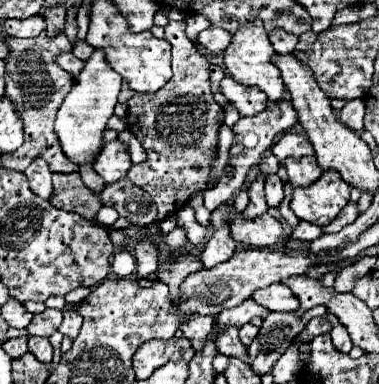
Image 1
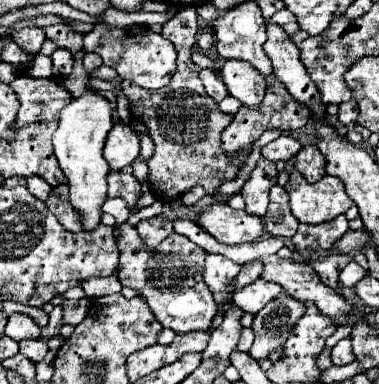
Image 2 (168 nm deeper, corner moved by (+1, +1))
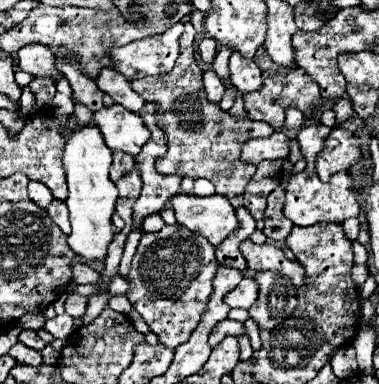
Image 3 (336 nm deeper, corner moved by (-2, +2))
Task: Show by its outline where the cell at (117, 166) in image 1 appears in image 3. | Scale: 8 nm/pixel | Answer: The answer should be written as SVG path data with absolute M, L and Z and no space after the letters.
M120 105L102 107L96 111L94 123L100 125L104 141L112 151L124 151L132 157L136 157L142 145L150 139L150 131L142 123L140 115Z

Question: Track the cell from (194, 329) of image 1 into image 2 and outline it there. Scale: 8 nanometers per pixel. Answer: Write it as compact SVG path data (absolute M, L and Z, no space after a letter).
M123 224L115 232L119 234L115 240L121 252L119 282L137 290L137 294L145 298L155 320L159 320L163 328L171 328L175 334L207 330L217 314L213 294L203 282L203 260L207 252L177 232L171 232L155 248L145 246L135 226L131 224Z

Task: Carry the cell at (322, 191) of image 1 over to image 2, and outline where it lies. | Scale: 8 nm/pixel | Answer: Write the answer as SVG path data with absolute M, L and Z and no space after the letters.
M291 172L285 192L289 194L291 214L301 224L333 220L353 206L353 200L349 200L341 180L333 176L323 176L319 182L309 184L299 172Z

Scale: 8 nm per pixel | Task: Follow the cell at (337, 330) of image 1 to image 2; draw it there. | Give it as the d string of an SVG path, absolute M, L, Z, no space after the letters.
M345 338L341 342L337 342L331 350L331 360L335 366L345 366L345 364L351 364L355 360L355 354L351 350L351 340Z

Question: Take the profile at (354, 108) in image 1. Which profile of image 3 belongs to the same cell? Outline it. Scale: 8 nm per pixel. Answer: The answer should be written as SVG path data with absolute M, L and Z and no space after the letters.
M342 97L336 105L334 105L334 113L336 113L336 121L342 123L346 119L350 119L354 115L354 109L352 109L352 101L348 97Z

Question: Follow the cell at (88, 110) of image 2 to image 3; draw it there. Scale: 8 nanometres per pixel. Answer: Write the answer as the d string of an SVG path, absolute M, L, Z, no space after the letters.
M94 123L72 131L64 147L62 165L68 177L68 191L70 191L66 199L66 205L70 209L70 223L72 223L68 245L74 251L78 251L78 255L82 255L84 259L104 259L106 249L114 235L114 227L110 219L118 199L118 189L108 177L108 169L112 165L112 151L106 147L104 137Z

